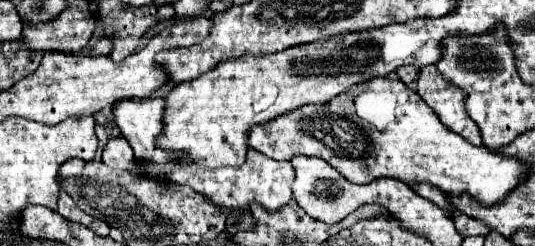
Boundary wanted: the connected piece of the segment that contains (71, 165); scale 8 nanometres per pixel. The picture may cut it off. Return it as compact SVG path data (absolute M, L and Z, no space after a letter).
M70 159L64 165L60 165L60 175L68 177L68 175L74 175L74 173L80 173L84 169L84 165L86 163L82 159Z

